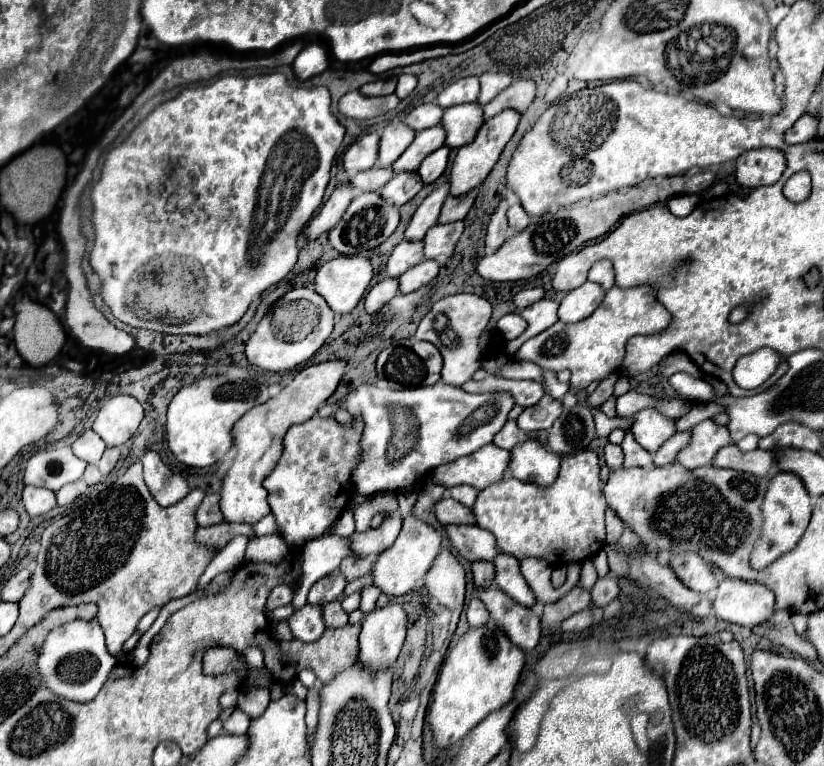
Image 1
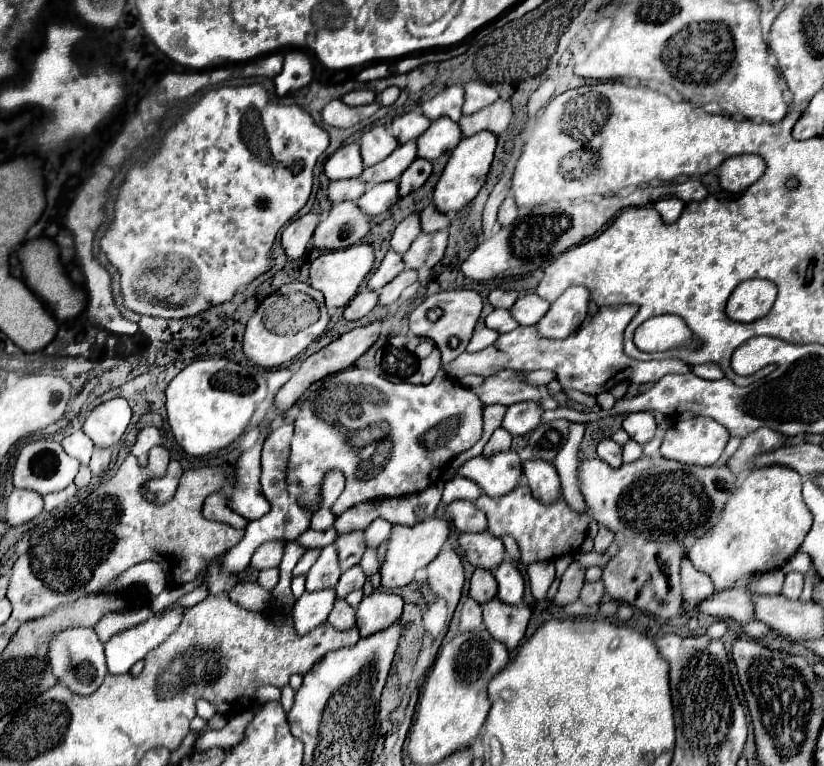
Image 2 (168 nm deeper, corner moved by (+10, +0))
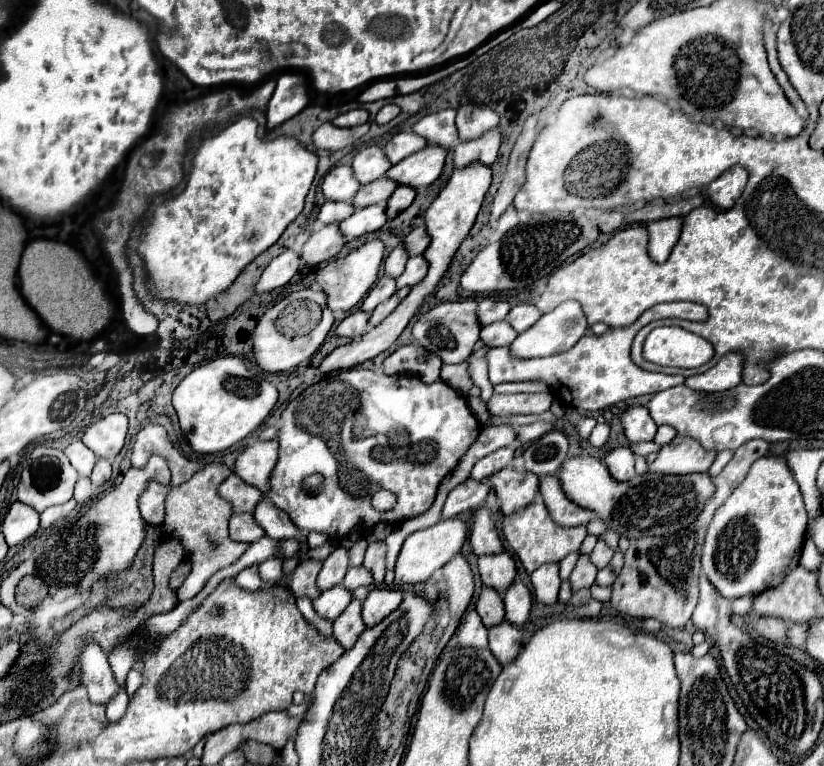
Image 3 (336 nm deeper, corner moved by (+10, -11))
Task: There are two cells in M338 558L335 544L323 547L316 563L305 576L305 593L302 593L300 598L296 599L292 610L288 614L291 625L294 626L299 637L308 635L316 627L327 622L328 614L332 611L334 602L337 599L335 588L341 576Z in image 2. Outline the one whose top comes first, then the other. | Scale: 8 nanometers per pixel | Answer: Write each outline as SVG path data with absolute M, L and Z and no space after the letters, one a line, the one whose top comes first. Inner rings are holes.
M335 544L323 547L316 563L305 576L305 591L335 590L341 569Z
M333 589L302 593L288 614L297 635L299 637L308 635L316 627L327 622L328 614L332 611L336 599L336 592Z

